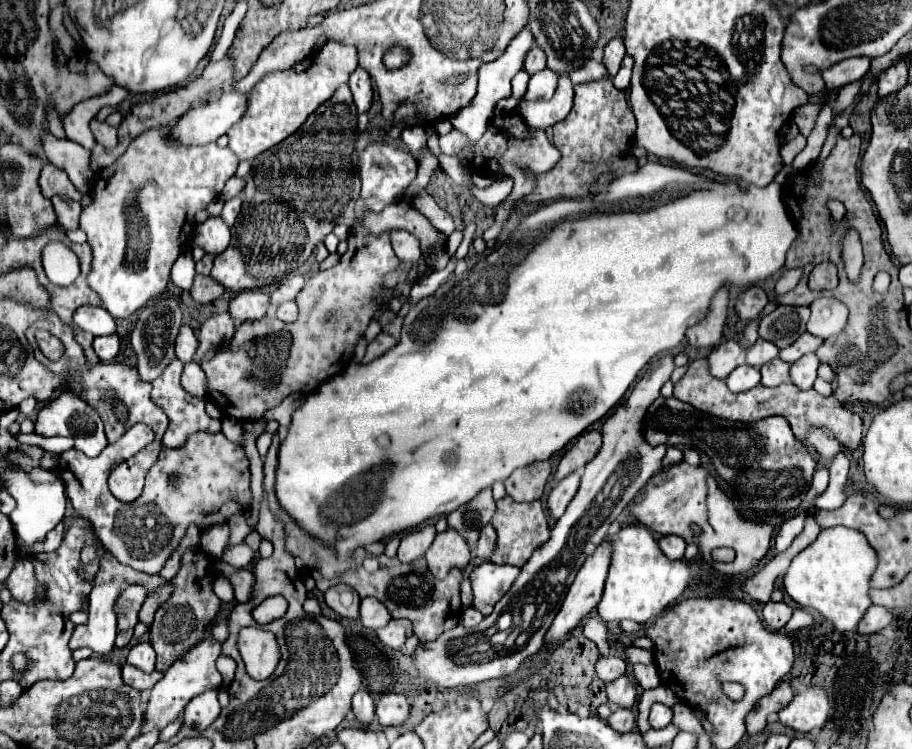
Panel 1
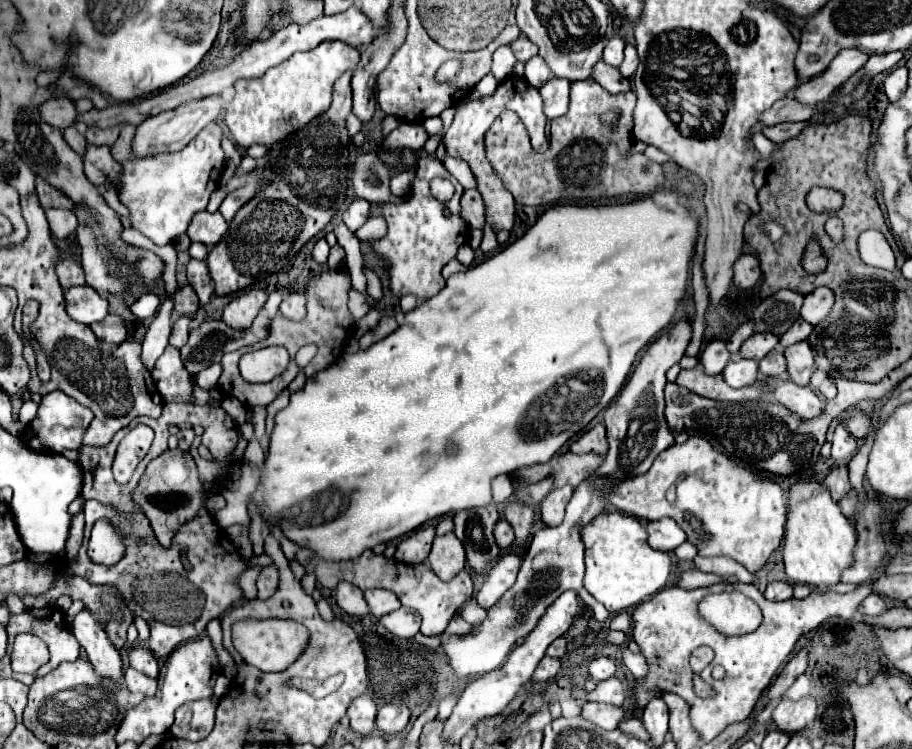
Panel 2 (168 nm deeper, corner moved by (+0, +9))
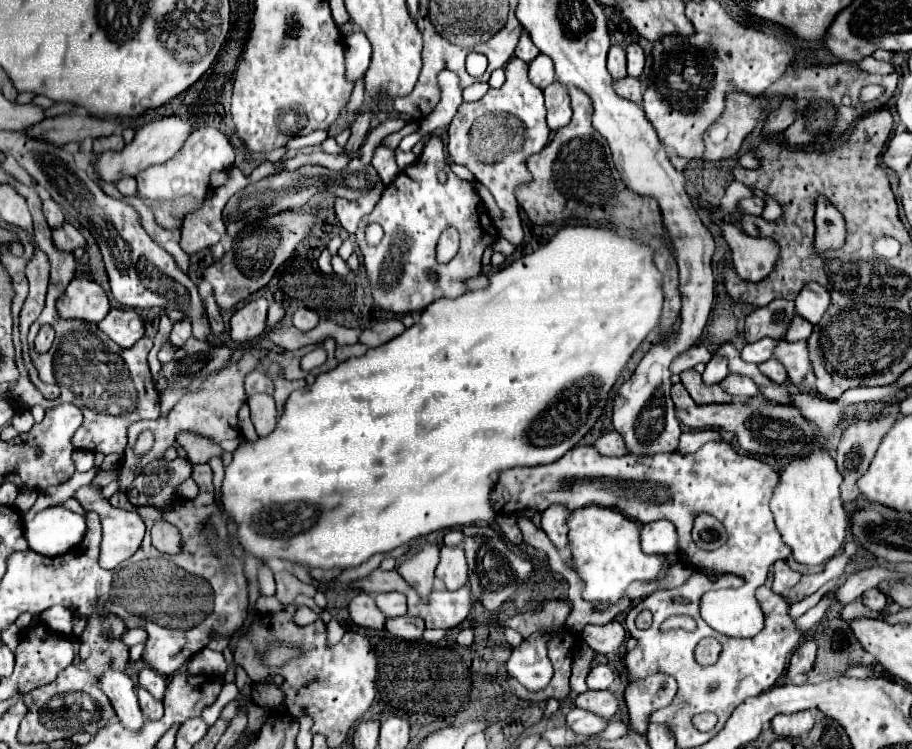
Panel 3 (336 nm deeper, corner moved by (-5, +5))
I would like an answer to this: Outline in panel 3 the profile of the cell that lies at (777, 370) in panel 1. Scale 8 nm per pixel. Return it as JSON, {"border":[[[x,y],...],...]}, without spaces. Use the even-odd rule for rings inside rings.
{"border":[[[770,358],[770,360],[762,362],[762,364],[758,364],[758,368],[760,368],[762,374],[766,374],[766,376],[768,376],[772,382],[776,382],[776,384],[782,384],[782,382],[788,380],[788,374],[786,374],[784,366],[782,366],[776,358]]]}

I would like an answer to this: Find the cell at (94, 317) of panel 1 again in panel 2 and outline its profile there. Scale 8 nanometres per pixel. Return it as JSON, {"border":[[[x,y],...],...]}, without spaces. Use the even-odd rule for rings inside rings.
{"border":[[[75,286],[65,292],[65,302],[67,302],[67,312],[75,322],[91,326],[93,322],[105,320],[109,314],[107,310],[107,300],[101,298],[91,286]]]}

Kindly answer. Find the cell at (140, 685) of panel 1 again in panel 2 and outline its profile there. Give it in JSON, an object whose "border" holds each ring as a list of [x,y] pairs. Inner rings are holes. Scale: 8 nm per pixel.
{"border":[[[135,668],[125,670],[125,686],[131,692],[143,692],[145,696],[153,696],[157,690],[157,680],[145,676],[143,672],[137,672]]]}

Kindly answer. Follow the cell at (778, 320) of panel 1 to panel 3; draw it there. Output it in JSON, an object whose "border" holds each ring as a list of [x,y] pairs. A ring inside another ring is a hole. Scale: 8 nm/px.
{"border":[[[772,300],[764,308],[756,308],[746,318],[744,336],[748,342],[756,342],[760,338],[774,338],[780,340],[786,334],[786,328],[790,326],[790,320],[794,318],[796,308],[790,300]]]}

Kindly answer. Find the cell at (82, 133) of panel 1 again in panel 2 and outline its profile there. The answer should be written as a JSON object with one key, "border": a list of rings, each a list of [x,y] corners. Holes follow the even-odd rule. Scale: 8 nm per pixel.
{"border":[[[69,98],[49,100],[41,106],[41,118],[59,130],[63,130],[67,126],[75,126],[77,116],[79,116],[79,112],[75,108],[75,102]]]}

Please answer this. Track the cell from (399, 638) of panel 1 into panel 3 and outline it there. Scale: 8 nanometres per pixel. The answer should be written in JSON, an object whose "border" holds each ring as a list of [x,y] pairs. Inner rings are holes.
{"border":[[[404,614],[398,618],[388,618],[386,630],[404,640],[420,640],[422,632],[424,632],[424,620],[410,616],[410,614]]]}

